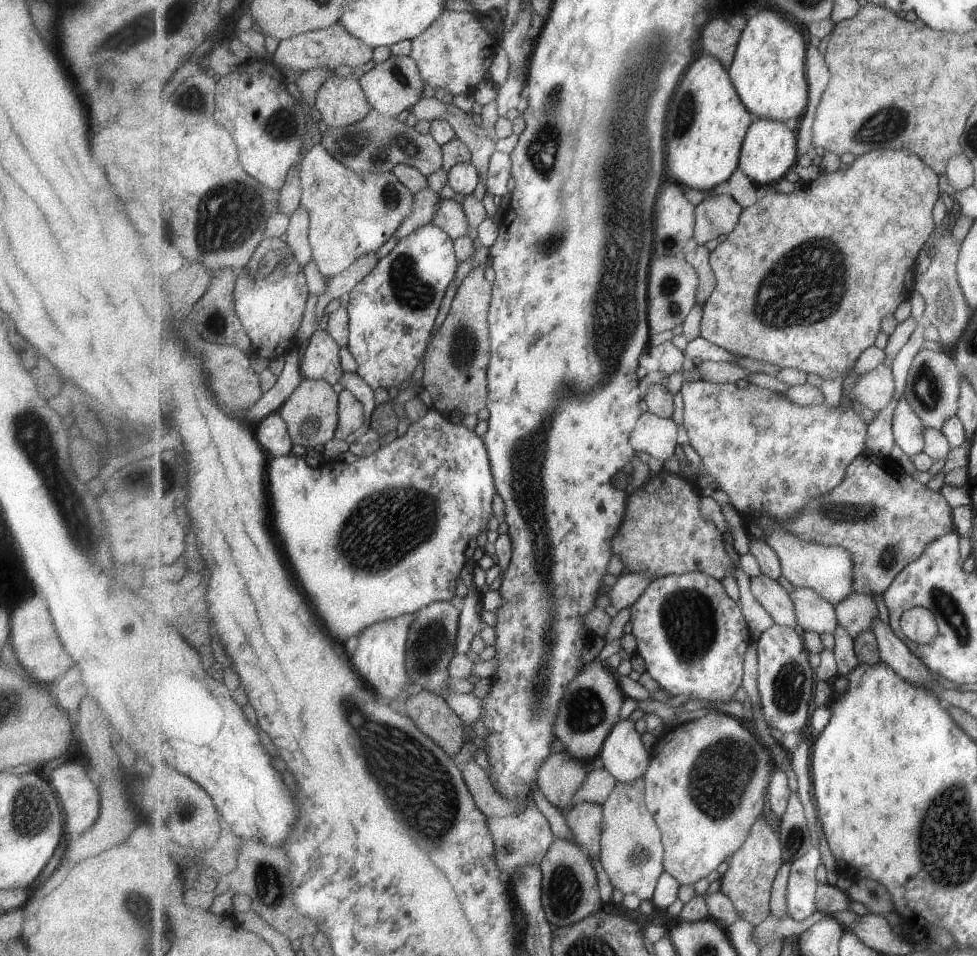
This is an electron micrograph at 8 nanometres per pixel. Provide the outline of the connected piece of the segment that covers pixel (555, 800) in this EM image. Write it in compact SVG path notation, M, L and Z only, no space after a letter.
M562 751L551 755L540 768L538 784L540 792L567 816L572 810L575 793L583 786L587 777L594 771L589 769L591 762L575 758L571 753Z

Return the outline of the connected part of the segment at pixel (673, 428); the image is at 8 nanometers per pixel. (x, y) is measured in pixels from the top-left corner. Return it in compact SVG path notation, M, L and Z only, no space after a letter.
M651 412L640 416L633 429L631 444L637 452L646 452L650 456L667 462L677 450L677 422L667 417L660 417Z

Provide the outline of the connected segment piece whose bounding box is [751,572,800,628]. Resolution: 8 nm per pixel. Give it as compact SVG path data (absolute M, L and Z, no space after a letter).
M762 572L751 582L755 598L774 616L777 623L791 628L800 625L791 593L777 580Z

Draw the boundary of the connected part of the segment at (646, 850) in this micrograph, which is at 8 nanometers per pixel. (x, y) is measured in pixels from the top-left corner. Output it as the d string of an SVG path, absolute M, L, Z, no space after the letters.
M645 776L632 783L621 783L614 788L604 806L604 830L601 864L614 888L624 895L631 893L641 900L652 900L664 867L665 847L662 828L647 804Z

